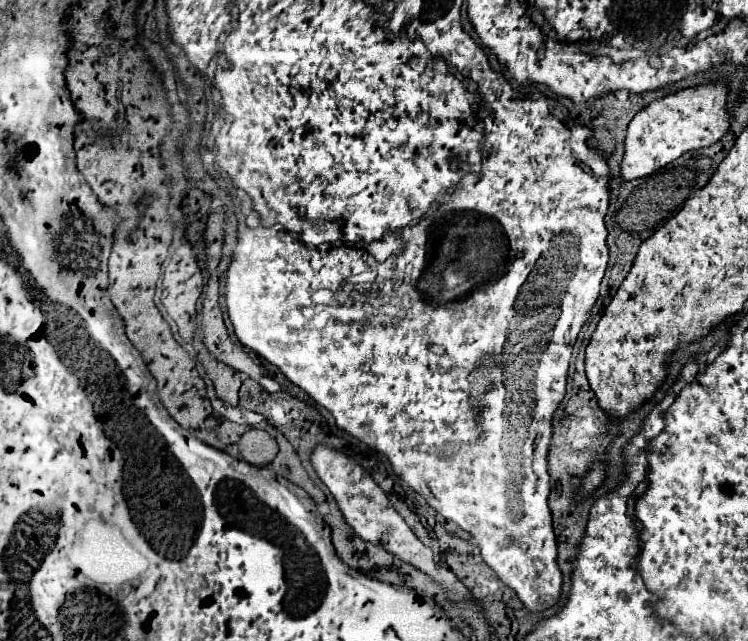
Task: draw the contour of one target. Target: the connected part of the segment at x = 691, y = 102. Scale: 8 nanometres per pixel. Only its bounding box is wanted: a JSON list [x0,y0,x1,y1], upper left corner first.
[622,80,732,180]

